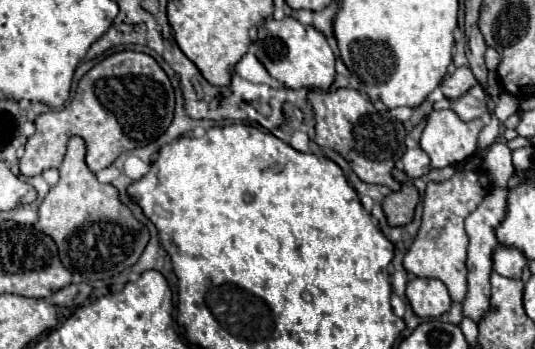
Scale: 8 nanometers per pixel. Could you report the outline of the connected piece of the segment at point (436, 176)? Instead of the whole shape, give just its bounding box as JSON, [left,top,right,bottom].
[426,166,456,182]

